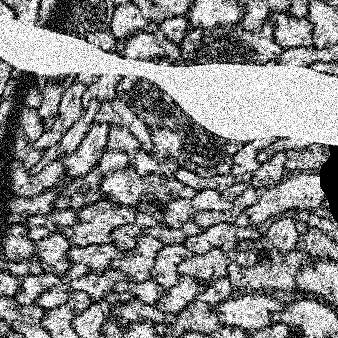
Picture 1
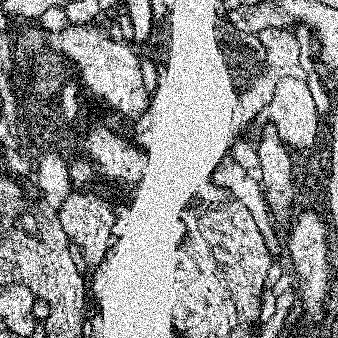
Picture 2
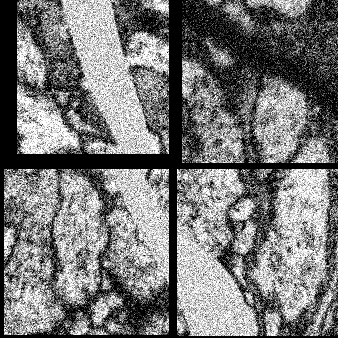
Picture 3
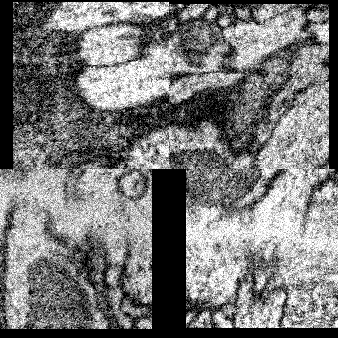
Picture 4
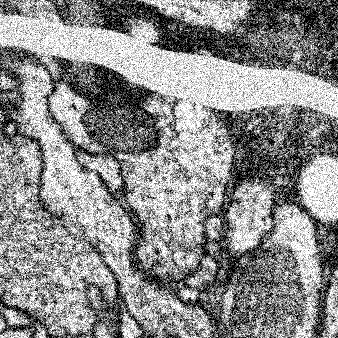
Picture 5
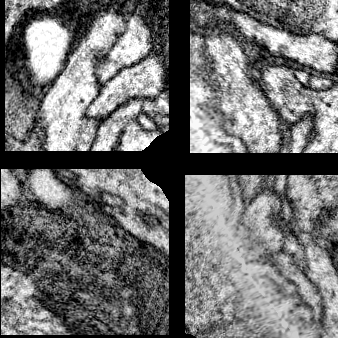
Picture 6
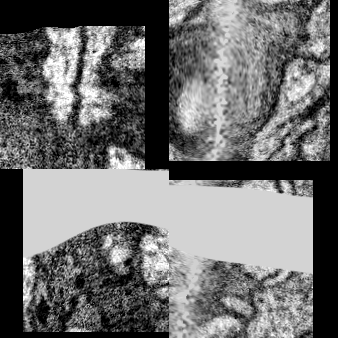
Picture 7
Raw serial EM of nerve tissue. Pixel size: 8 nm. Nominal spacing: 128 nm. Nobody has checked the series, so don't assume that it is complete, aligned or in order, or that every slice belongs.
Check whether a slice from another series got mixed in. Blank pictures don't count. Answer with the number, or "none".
1

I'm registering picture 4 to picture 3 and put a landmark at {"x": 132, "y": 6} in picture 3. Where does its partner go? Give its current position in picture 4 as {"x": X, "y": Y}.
{"x": 222, "y": 99}

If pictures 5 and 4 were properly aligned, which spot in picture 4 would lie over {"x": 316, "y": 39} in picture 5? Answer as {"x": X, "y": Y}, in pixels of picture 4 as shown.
{"x": 37, "y": 109}

